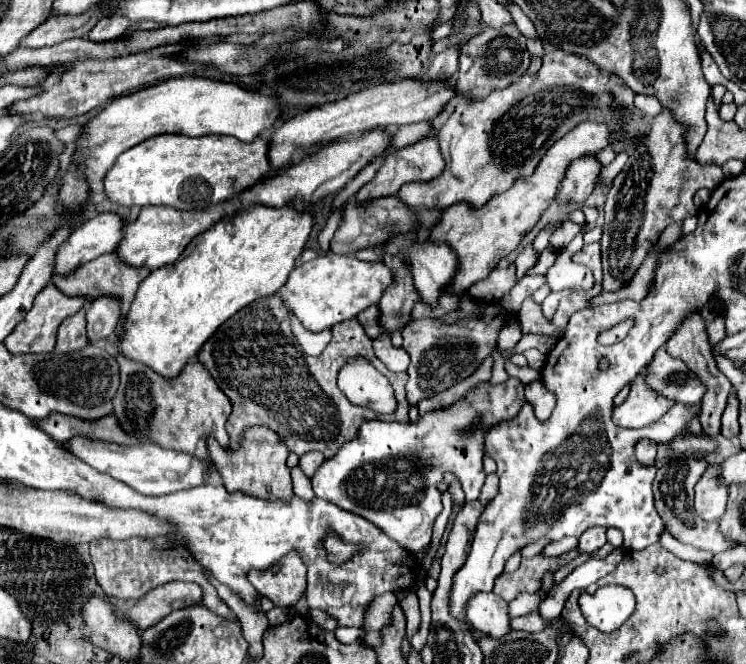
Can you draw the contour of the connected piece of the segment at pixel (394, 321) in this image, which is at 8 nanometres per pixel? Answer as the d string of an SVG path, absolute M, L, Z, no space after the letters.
M399 267L395 271L393 285L383 293L379 301L381 309L381 325L385 331L391 329L403 329L409 321L413 305L419 301L419 295L413 287L411 273L407 267Z

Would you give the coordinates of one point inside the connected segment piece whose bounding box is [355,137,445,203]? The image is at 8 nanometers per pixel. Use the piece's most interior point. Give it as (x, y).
(421, 161)

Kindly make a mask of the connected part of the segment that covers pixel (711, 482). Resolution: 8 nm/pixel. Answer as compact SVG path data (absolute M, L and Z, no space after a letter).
M711 463L695 485L695 511L705 521L719 521L723 517L729 495L727 485L721 485L719 473L715 473L715 469L719 469L719 463Z

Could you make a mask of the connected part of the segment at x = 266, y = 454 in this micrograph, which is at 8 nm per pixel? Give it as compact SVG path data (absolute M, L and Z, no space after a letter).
M255 427L243 433L239 451L225 451L215 439L209 441L209 457L223 479L223 485L233 493L251 493L251 497L263 497L265 501L279 501L279 497L293 497L289 469L285 465L289 451L281 439L267 427Z

